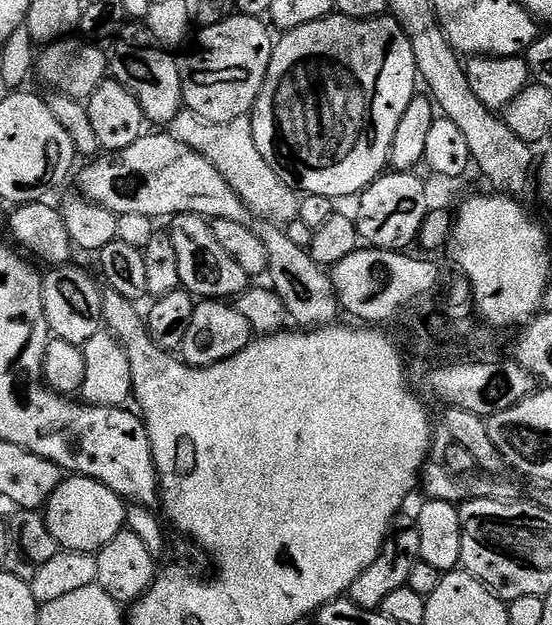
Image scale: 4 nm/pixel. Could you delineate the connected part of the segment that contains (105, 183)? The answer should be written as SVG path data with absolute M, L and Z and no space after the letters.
M146 132L139 139L135 139L135 143L131 143L131 147L123 147L123 151L118 153L98 156L86 165L89 166L82 171L81 178L77 181L78 187L81 188L78 189L80 196L93 201L99 207L107 207L107 211L112 213L147 215L154 219L160 219L160 217L172 219L178 213L193 213L210 222L231 219L231 223L243 223L243 227L247 227L251 231L255 231L255 235L259 235L259 243L263 243L264 249L267 250L267 263L269 264L267 280L270 281L268 284L285 305L288 320L292 324L293 321L297 324L294 326L304 327L306 330L320 329L321 326L334 324L338 320L337 313L342 312L342 307L335 295L332 276L326 272L322 265L315 263L315 259L311 259L308 249L298 247L294 241L287 239L285 230L280 224L262 221L260 217L255 216L247 207L247 203L243 203L243 199L239 199L239 195L233 190L231 183L227 183L227 179L223 179L223 175L219 175L219 171L215 171L212 163L203 155L199 155L199 151L187 147L187 143L175 139L172 132Z

